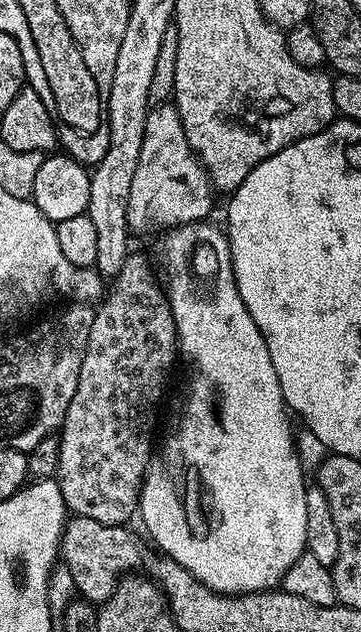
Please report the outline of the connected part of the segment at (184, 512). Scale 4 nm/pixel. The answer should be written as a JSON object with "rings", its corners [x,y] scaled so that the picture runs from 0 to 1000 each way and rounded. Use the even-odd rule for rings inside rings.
{"rings":[[[554,351],[546,354],[499,354],[471,364],[454,366],[452,373],[452,400],[443,402],[440,411],[452,416],[452,437],[446,430],[446,443],[457,451],[457,473],[474,486],[474,495],[485,505],[485,525],[496,530],[496,557],[512,568],[529,574],[529,627],[518,627],[512,638],[529,646],[540,646],[540,665],[551,665],[551,677],[584,677],[584,703],[596,703],[596,709],[607,709],[607,728],[596,728],[596,734],[573,734],[573,778],[562,778],[562,772],[518,772],[518,778],[485,778],[485,766],[496,766],[496,759],[485,759],[485,753],[452,753],[452,747],[440,747],[440,753],[407,753],[396,758],[396,772],[385,777],[385,801],[380,805],[382,821],[396,821],[396,829],[407,834],[413,847],[429,853],[427,866],[443,875],[476,880],[512,902],[524,902],[524,908],[535,908],[568,927],[579,927],[593,937],[615,937],[620,940],[659,940],[665,937],[737,937],[759,932],[765,926],[781,919],[784,910],[801,902],[801,896],[812,896],[812,889],[823,889],[823,883],[834,883],[834,877],[850,866],[850,853],[845,851],[845,782],[856,771],[853,761],[845,763],[845,748],[825,731],[825,720],[817,715],[817,691],[812,688],[812,676],[806,677],[809,660],[801,657],[795,638],[784,634],[778,623],[778,604],[767,604],[767,585],[756,585],[756,566],[745,566],[745,554],[734,547],[734,535],[723,535],[723,522],[712,516],[712,509],[701,509],[701,503],[690,497],[690,491],[679,484],[679,478],[668,472],[668,465],[657,459],[657,446],[651,445],[651,429],[640,419],[640,384],[629,381],[620,362],[615,359],[593,361],[584,351]]]}

